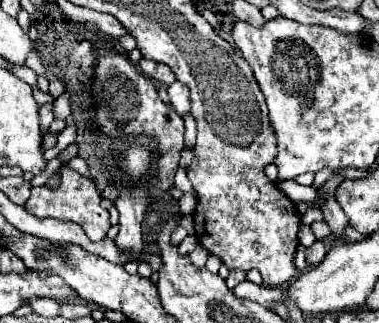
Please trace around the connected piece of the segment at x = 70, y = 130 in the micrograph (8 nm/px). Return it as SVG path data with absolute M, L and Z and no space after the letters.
M72 114L66 118L65 122L66 127L58 136L56 145L44 152L45 159L48 161L56 158L60 152L76 141L77 129Z

